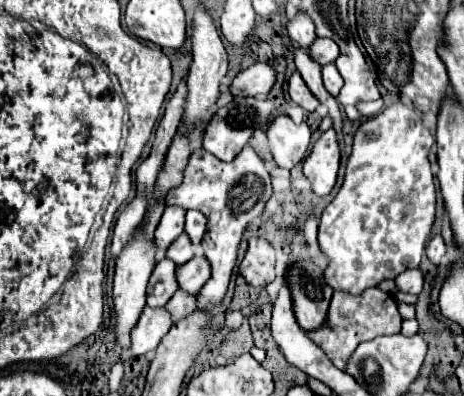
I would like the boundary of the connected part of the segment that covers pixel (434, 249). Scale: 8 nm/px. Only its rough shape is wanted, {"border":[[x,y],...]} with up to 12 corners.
{"border":[[441,235],[429,241],[427,257],[439,265],[447,251],[447,245]]}

